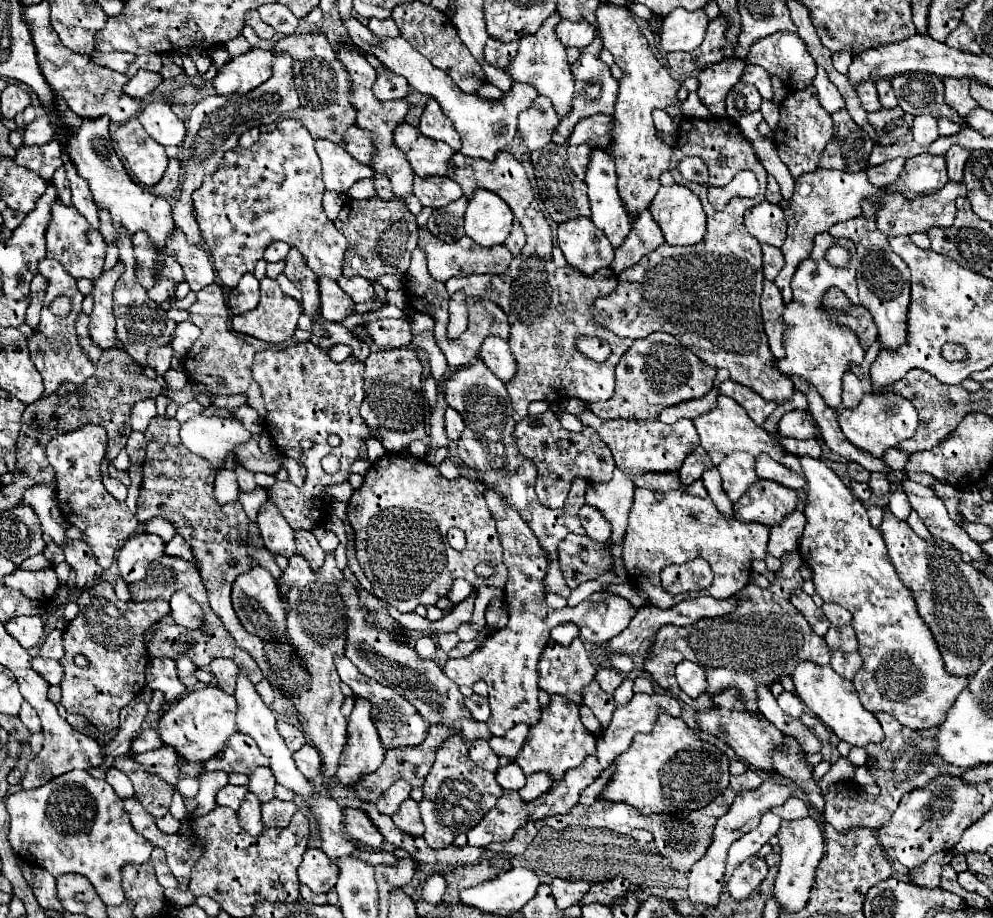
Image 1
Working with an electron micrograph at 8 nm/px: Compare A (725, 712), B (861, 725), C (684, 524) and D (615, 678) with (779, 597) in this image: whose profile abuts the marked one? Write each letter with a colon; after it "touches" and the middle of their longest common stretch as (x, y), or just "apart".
A: touches (737, 697)
B: touches (811, 661)
C: touches (740, 589)
D: apart

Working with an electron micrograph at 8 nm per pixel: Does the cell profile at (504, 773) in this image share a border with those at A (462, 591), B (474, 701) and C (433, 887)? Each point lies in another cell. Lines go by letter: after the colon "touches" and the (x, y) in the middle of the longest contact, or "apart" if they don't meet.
A: apart
B: apart
C: apart

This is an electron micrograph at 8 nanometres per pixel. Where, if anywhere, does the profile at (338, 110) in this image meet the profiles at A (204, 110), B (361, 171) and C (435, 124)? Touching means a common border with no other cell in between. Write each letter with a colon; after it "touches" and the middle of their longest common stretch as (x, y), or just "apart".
A: touches (293, 78)
B: touches (330, 140)
C: apart

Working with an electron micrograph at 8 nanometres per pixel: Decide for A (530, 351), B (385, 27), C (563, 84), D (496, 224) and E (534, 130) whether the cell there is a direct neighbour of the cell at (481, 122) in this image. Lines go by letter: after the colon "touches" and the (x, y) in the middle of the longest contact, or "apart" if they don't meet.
A: touches (480, 157)
B: touches (376, 36)
C: touches (530, 84)
D: apart
E: touches (521, 112)

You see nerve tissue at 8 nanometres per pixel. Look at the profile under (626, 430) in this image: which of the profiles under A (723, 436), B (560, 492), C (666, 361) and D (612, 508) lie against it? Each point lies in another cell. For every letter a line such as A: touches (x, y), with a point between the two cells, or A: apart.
A: touches (696, 432)
B: touches (603, 441)
C: touches (621, 417)
D: touches (624, 470)

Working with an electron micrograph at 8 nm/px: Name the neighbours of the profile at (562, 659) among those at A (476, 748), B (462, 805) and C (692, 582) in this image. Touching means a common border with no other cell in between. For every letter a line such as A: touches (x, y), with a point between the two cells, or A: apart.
A: apart
B: apart
C: apart

